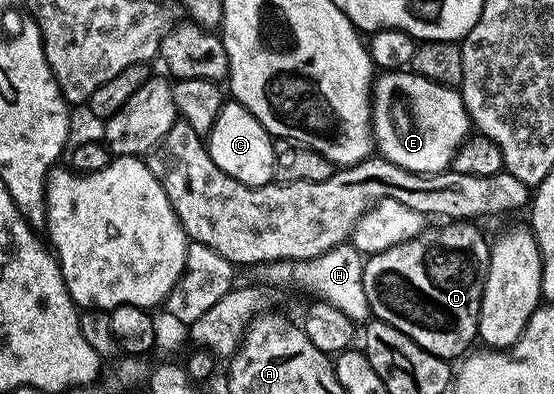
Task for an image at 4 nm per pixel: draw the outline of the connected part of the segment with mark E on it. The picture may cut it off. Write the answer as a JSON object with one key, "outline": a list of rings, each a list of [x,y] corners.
{"outline":[[[406,70],[382,72],[377,75],[376,138],[380,143],[381,157],[387,158],[392,164],[417,174],[440,174],[449,171],[471,130],[470,114],[457,89],[441,86],[424,76]]]}

